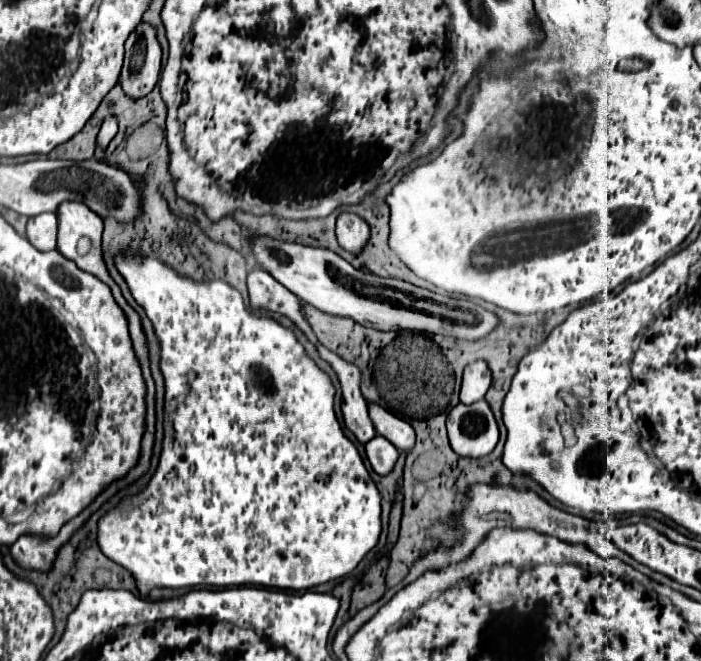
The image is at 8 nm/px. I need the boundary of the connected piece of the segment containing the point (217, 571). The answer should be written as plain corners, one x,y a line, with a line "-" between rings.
135,254
115,256
115,264
137,304
141,304
153,322
155,334
161,342
161,372
165,376
165,409
173,423
173,434
167,432
162,443
161,455
155,476
147,490
135,498
127,498
115,510
109,510
99,520
99,546
107,558
127,568
141,590
147,594
155,586
165,588
191,588
199,584
209,586
265,586
279,590
309,590
317,584
347,576
363,560
363,556
377,544
381,534
381,496
375,482
369,478
363,460
353,442
343,434
341,424
333,412
335,388
329,376
307,358
303,346
291,330
271,318
259,318
243,304
241,294
227,282
193,282
179,276
167,264
155,258
139,258

